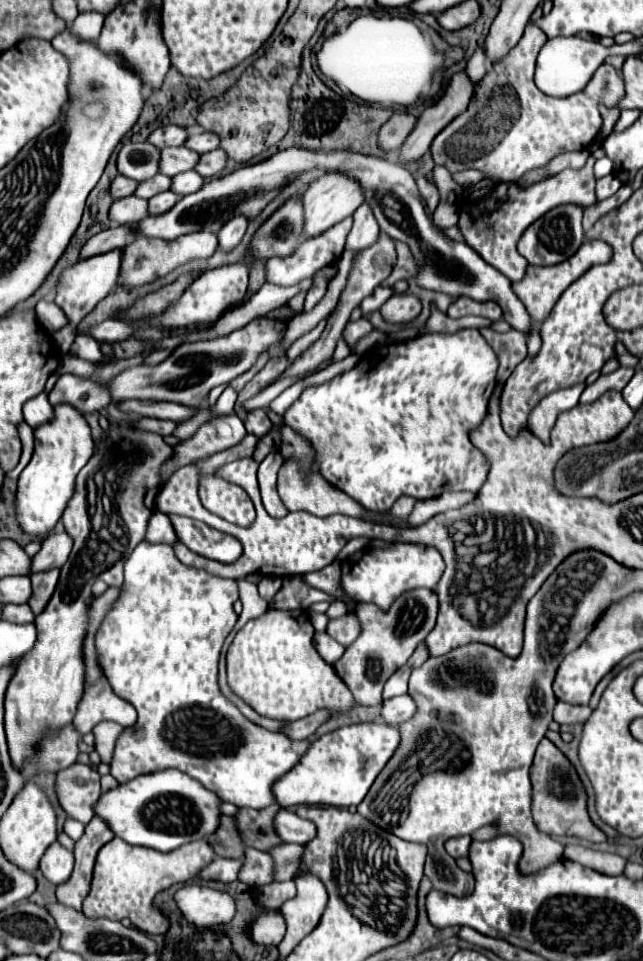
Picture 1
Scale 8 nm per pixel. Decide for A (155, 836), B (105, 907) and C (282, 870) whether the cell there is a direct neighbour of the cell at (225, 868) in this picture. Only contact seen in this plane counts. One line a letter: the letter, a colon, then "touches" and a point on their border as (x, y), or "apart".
A: apart
B: touches (204, 867)
C: apart

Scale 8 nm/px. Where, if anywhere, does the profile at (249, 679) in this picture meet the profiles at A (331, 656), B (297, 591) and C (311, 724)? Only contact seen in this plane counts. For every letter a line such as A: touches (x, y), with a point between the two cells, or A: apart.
A: touches (318, 653)
B: touches (290, 608)
C: touches (309, 715)

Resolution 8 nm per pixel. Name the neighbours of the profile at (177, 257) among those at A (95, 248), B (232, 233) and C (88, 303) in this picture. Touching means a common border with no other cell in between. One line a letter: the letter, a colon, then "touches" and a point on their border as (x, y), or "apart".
A: touches (130, 241)
B: touches (217, 241)
C: touches (120, 272)

